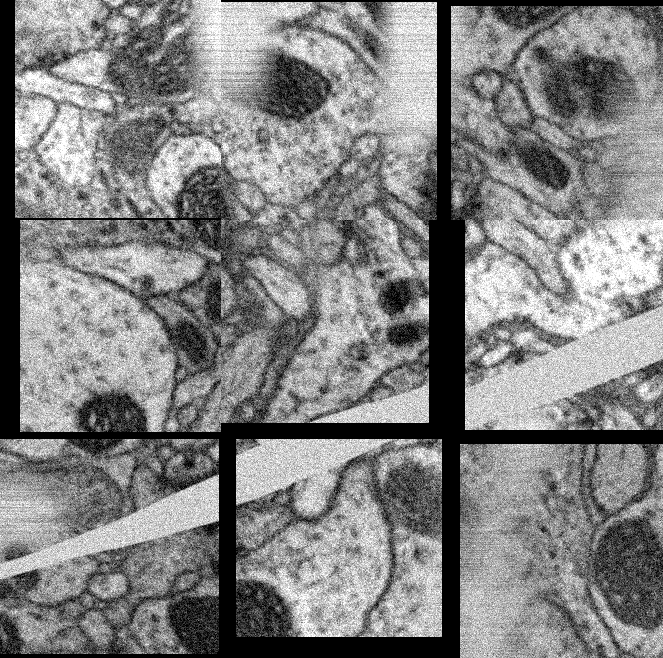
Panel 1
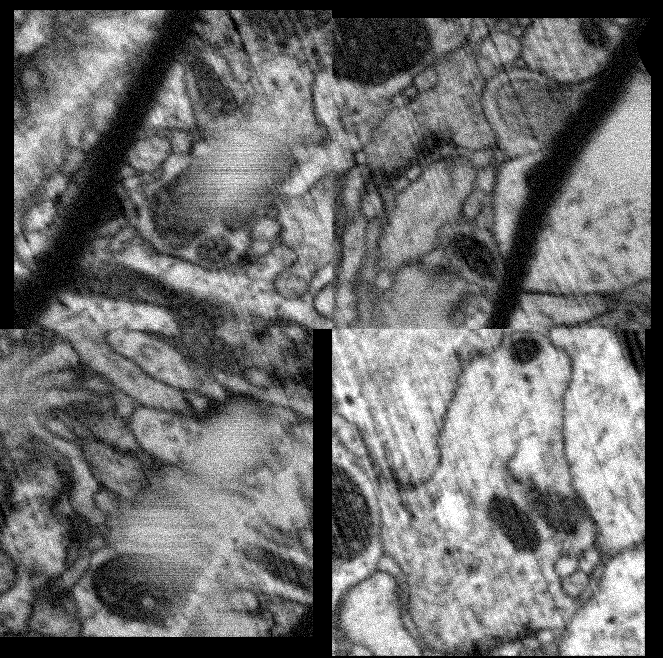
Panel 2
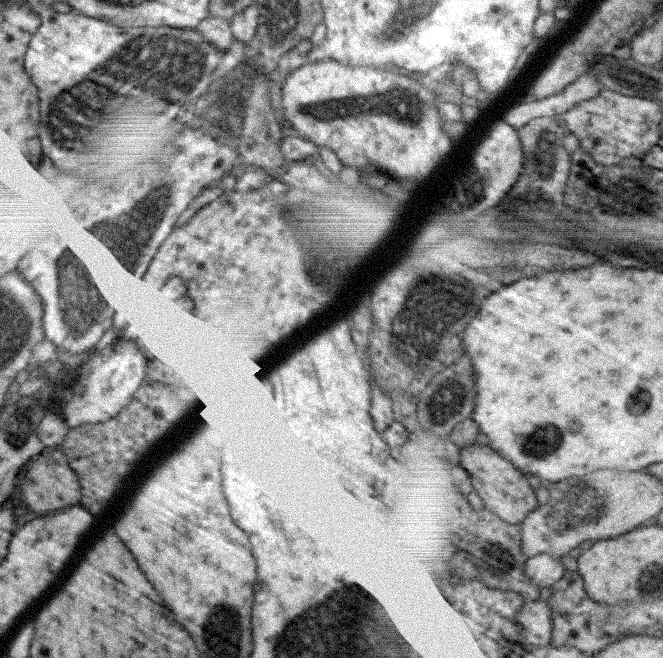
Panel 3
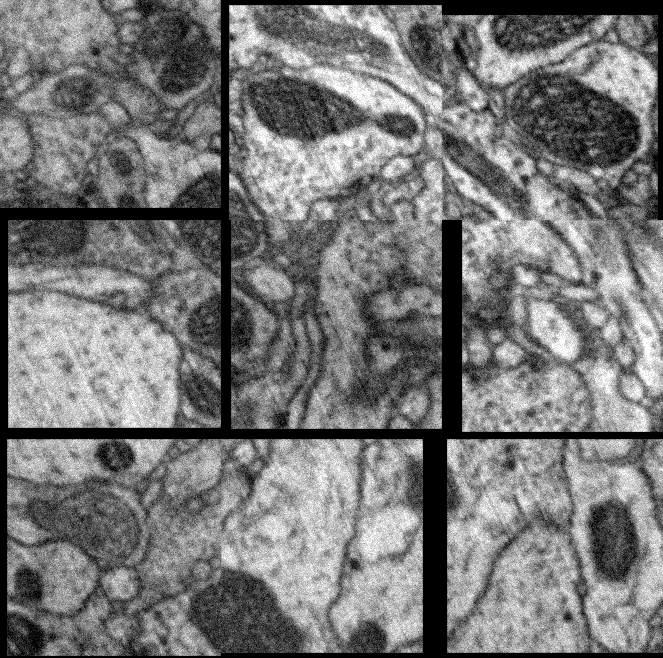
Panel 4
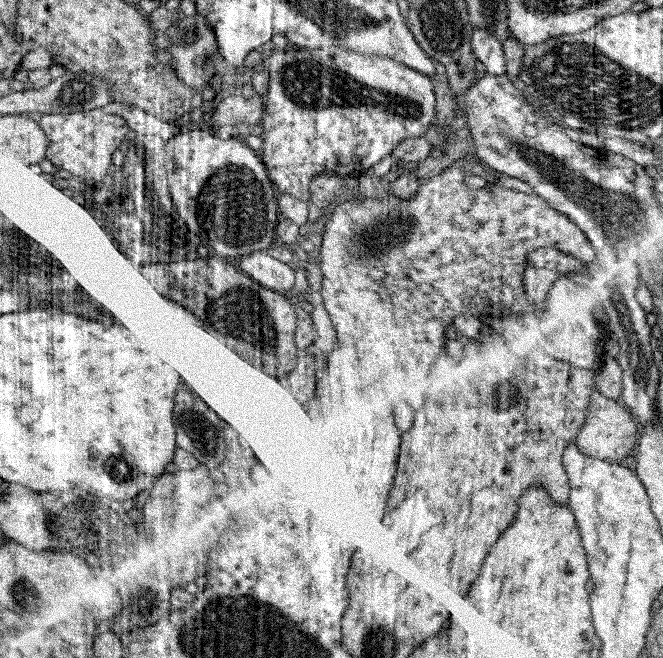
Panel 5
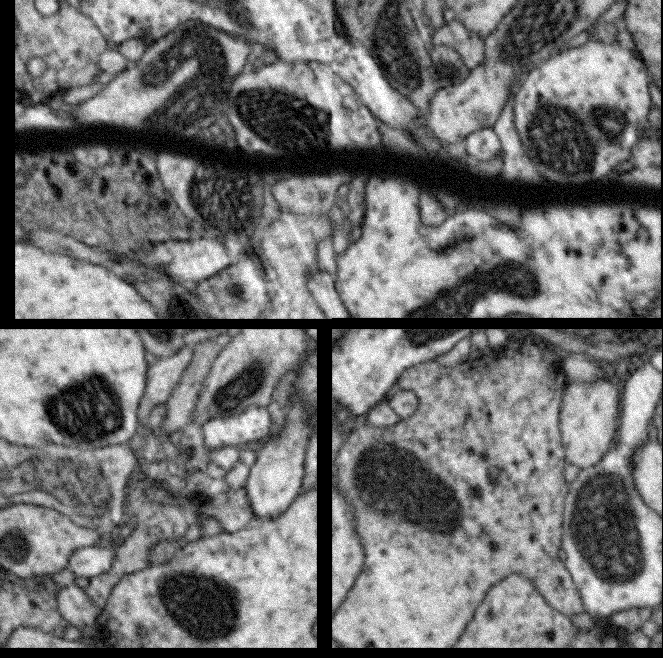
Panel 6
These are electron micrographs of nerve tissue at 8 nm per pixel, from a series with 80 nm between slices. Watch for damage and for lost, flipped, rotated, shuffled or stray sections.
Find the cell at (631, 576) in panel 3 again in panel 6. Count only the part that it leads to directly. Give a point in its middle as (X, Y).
(28, 541)

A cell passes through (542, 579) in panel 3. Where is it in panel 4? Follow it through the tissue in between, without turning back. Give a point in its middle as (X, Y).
(121, 584)

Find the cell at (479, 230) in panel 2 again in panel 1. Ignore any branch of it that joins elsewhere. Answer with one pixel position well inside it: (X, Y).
(196, 346)

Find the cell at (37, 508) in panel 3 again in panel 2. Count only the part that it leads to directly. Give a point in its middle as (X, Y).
(371, 616)

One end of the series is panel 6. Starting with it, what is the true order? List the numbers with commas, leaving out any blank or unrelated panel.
6, 1, 2, 4, 5, 3

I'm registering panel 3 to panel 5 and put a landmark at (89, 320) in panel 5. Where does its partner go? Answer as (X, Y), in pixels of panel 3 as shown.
(586, 272)

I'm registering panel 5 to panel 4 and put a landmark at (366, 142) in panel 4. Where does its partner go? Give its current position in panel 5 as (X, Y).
(374, 125)

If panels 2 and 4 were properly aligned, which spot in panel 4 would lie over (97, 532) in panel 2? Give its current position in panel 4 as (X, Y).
(615, 188)

